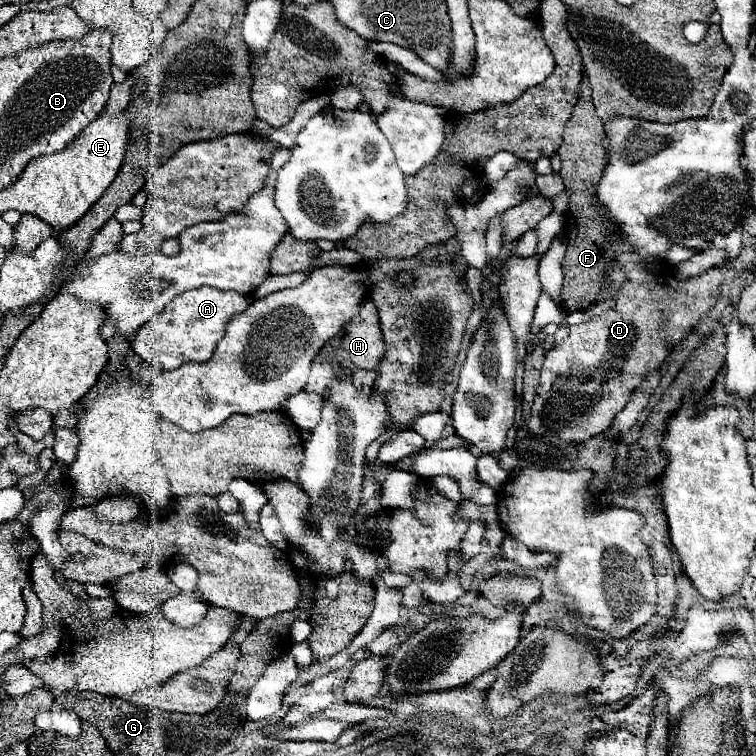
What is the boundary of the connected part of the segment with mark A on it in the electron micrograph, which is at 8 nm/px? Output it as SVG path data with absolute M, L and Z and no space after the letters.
M197 287L177 295L165 311L161 311L149 323L143 323L139 331L133 333L131 345L137 355L153 365L163 365L167 371L181 367L187 361L207 361L213 349L223 339L227 321L247 309L253 299L235 291L221 291L213 287Z

